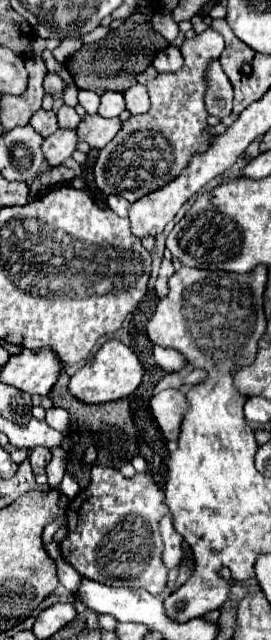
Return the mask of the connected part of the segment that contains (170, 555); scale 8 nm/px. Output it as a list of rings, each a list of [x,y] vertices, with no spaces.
[[[166,515],[160,521],[160,535],[162,535],[162,543],[164,543],[164,553],[162,553],[162,563],[168,569],[176,569],[180,565],[182,559],[182,535],[178,535],[172,527],[172,519],[170,515]]]

